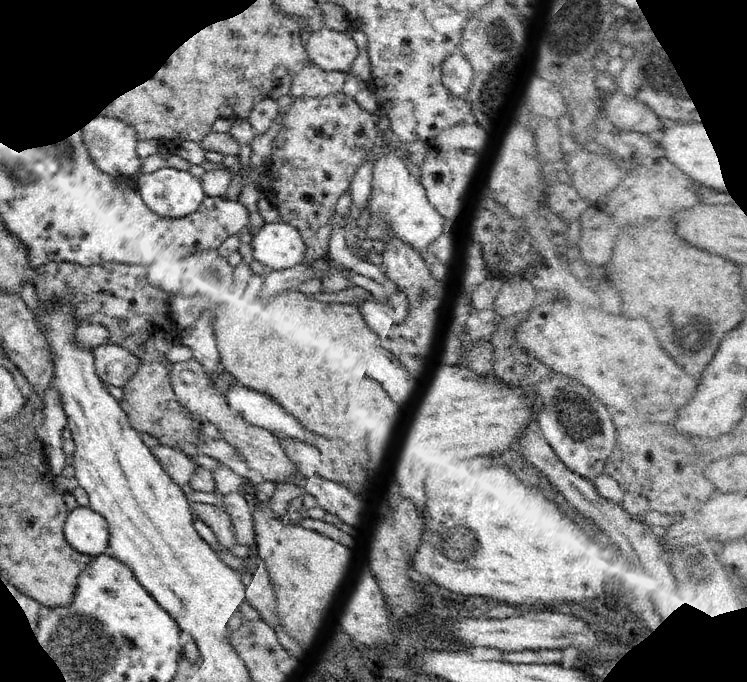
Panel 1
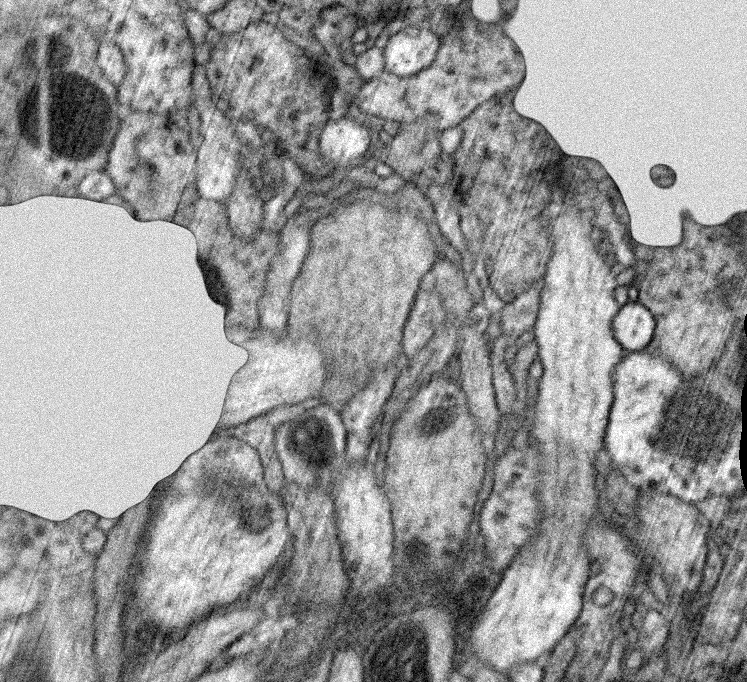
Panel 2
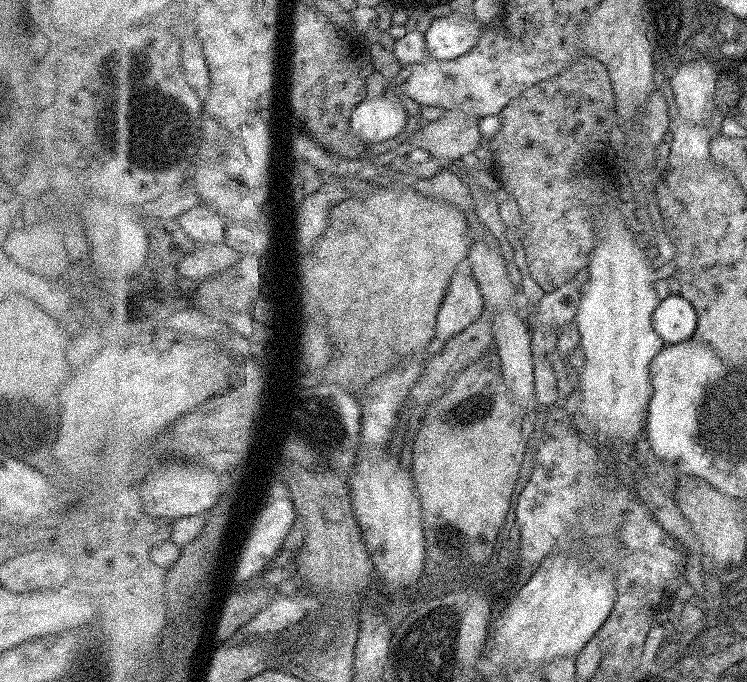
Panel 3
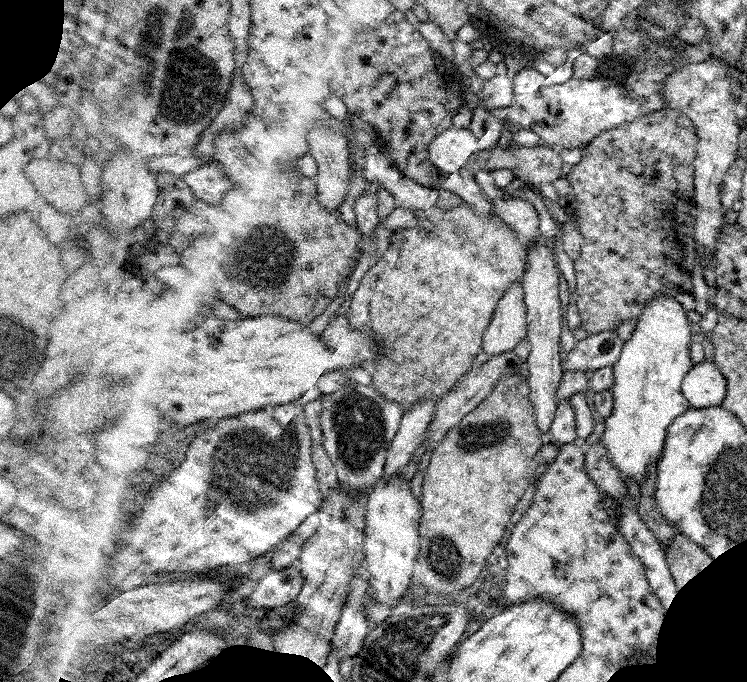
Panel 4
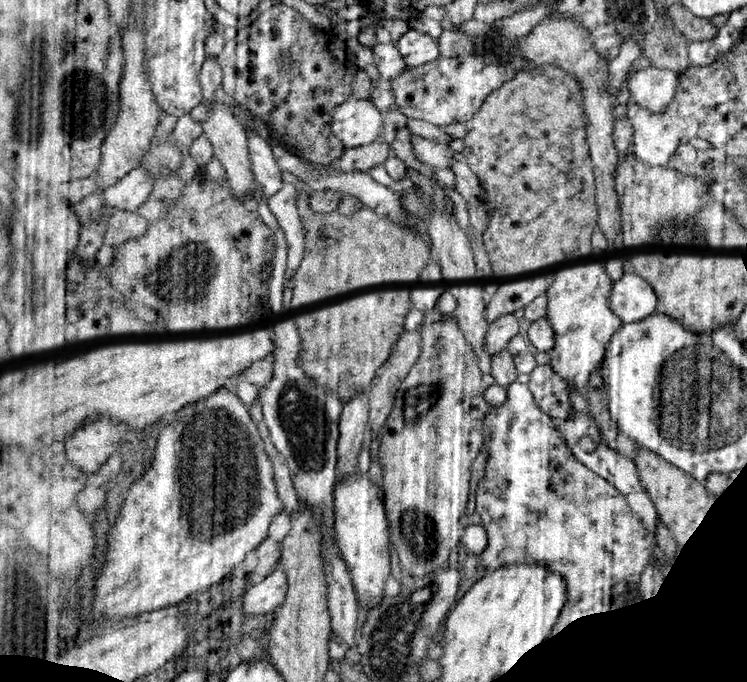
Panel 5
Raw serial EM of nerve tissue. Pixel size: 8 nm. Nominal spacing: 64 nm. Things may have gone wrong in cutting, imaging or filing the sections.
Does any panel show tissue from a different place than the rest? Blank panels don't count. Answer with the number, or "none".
none

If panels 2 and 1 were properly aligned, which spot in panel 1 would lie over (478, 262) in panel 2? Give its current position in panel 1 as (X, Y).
(201, 405)

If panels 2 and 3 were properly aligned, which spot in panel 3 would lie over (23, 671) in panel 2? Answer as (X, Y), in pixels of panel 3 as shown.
(83, 681)

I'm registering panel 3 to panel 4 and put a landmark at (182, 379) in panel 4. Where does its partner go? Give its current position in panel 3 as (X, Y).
(233, 439)

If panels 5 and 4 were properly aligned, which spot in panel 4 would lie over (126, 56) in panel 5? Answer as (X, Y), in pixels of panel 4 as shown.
(238, 50)

